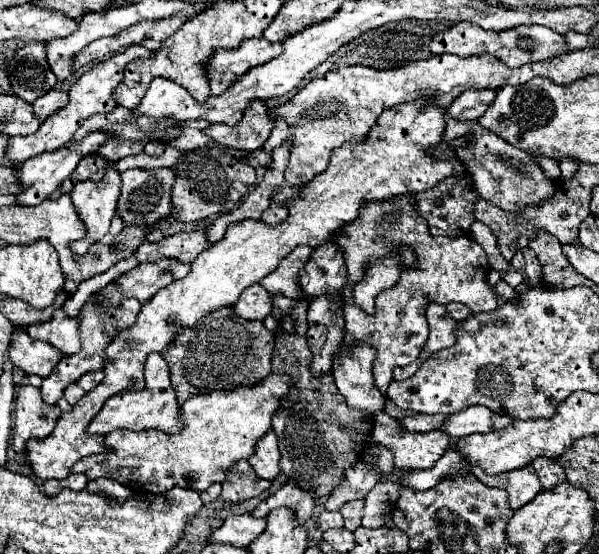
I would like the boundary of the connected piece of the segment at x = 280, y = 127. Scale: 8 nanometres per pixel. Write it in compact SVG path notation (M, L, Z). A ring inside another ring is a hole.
M276 117L274 135L270 135L270 139L268 139L268 141L266 141L266 145L264 145L266 153L272 153L272 149L274 149L274 147L278 147L278 143L280 143L280 141L284 141L284 139L288 139L288 137L292 137L292 127L286 123L286 119L284 119L284 117Z

